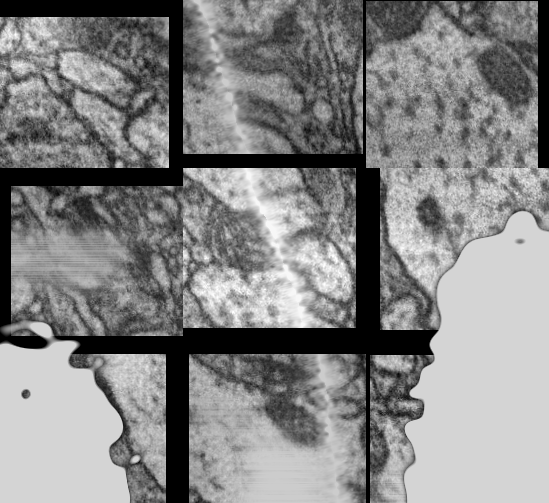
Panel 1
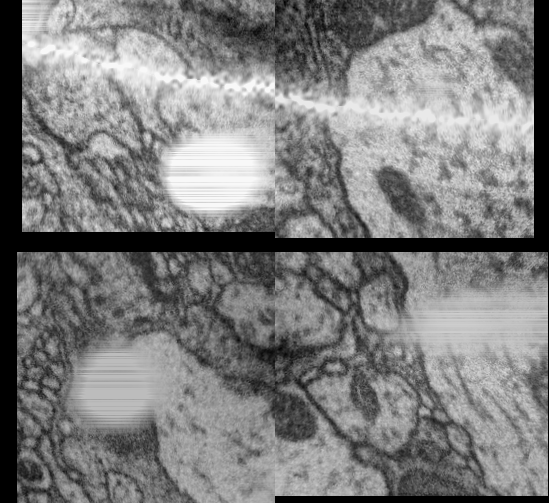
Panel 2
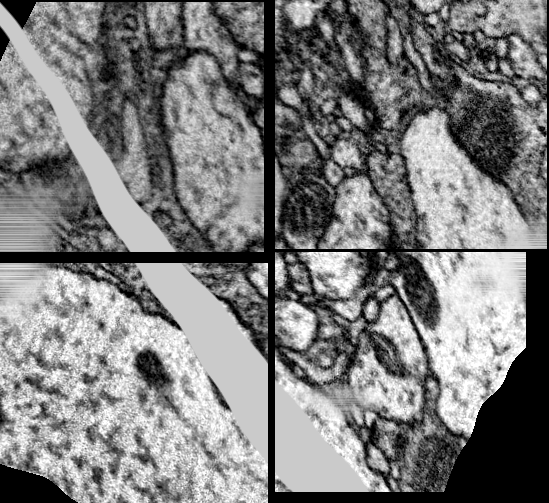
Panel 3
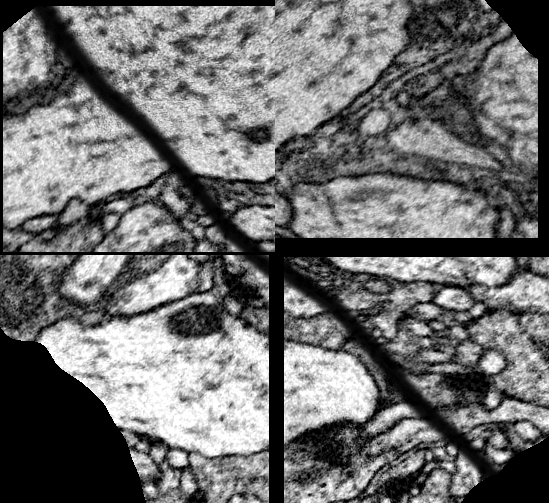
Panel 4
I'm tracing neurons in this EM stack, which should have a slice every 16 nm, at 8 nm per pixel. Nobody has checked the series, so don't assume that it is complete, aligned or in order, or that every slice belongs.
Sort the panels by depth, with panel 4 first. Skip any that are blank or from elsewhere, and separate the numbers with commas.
4, 1, 3, 2

